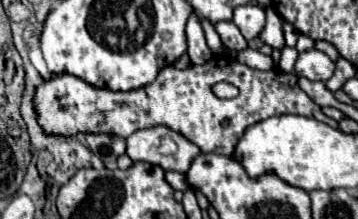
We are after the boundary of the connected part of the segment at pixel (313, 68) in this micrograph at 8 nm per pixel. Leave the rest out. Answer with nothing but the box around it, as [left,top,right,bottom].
[294,49,336,83]

